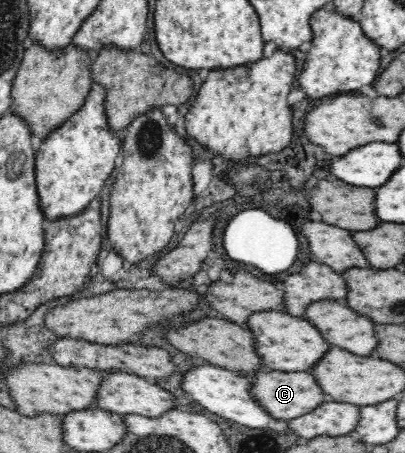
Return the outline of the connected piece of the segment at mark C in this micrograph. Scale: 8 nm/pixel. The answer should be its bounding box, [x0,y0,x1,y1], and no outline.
[252,371,328,421]

